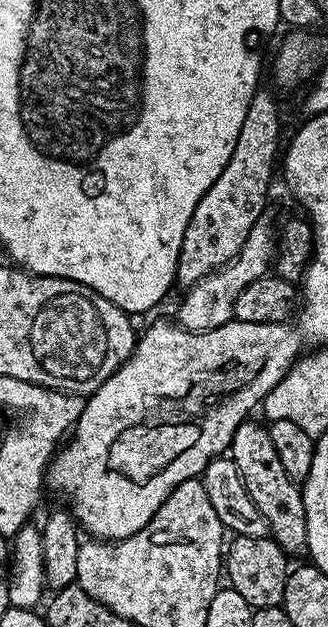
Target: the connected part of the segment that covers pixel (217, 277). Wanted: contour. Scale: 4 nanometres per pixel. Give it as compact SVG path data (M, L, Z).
M262 218L251 226L251 234L247 234L247 242L243 242L243 250L226 264L225 267L212 272L207 278L200 280L184 293L181 305L177 308L176 323L189 332L206 332L229 323L233 319L235 298L251 286L259 278L270 275L271 265L275 260L275 228L268 224L268 219Z

